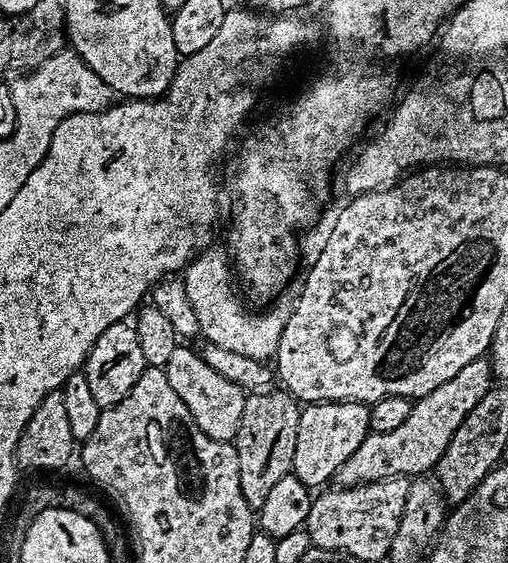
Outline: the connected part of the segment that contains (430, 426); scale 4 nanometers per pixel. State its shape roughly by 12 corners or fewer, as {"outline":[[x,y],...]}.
{"outline":[[489,358],[413,400],[404,425],[371,433],[339,488],[422,477],[492,386]]}

